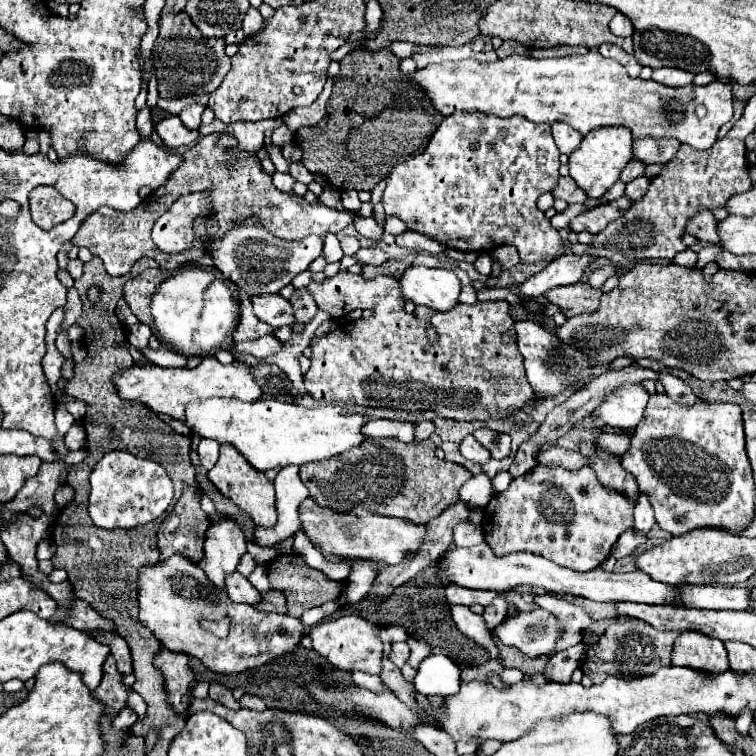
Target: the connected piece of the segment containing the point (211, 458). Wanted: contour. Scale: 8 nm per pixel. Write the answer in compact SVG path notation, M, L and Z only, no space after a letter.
M201 439L199 442L197 453L200 458L200 463L207 470L213 468L219 457L220 445L211 439Z

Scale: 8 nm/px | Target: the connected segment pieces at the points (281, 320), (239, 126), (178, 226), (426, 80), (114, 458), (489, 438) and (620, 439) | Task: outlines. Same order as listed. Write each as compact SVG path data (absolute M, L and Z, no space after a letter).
M267 294L267 296L251 296L253 300L253 312L255 316L273 326L273 328L279 328L279 326L291 326L295 320L293 320L293 308L289 304L289 300L281 298L279 294Z
M263 120L263 122L233 122L227 126L221 134L231 134L239 140L239 146L235 150L247 150L257 152L259 146L263 146L263 134L267 128L281 126L281 120Z
M191 192L191 194L179 196L177 202L155 222L153 242L157 244L157 248L161 248L167 254L181 254L185 250L193 248L193 242L195 242L193 220L197 216L211 216L211 210L213 210L213 200L211 200L209 192Z
M597 50L585 56L543 60L509 56L495 62L441 62L415 70L411 78L423 86L443 116L455 110L489 112L501 118L519 114L531 122L563 120L581 134L601 126L625 126L633 132L633 138L677 138L697 150L713 146L719 128L733 116L731 84L713 80L705 86L669 88L653 80L629 78L621 64L603 58Z
M125 450L107 452L91 470L91 520L99 528L135 528L161 518L173 500L173 482L153 460L137 458Z
M479 428L475 438L477 438L477 442L481 442L491 452L491 458L503 460L509 456L511 438L507 434L501 434L501 432L495 432L489 428Z
M605 430L593 440L593 446L605 448L607 452L613 452L615 456L623 456L629 448L629 442L631 442L631 436L623 436L623 434L615 434L613 430Z

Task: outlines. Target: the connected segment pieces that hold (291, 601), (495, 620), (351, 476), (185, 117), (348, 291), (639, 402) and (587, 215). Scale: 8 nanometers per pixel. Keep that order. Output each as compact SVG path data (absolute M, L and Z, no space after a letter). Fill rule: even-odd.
M279 554L269 566L267 566L267 572L269 572L269 588L271 590L279 590L285 594L285 600L287 600L287 614L293 616L293 618L301 618L301 614L313 606L319 606L323 602L329 602L329 600L335 600L339 594L341 594L341 584L335 582L335 580L329 580L323 572L319 570L313 570L305 564L303 556L297 556L297 554Z
M497 596L495 600L493 600L493 604L489 604L489 606L485 606L485 610L483 610L483 618L485 618L485 622L487 622L487 628L493 628L495 624L499 624L505 616L507 616L507 602L505 602L505 598L503 596Z
M367 438L361 448L351 448L333 460L299 466L299 476L321 508L351 512L361 506L381 516L427 524L457 502L459 488L473 476L455 462L439 460L435 448L431 440L405 444L393 438Z
M191 104L189 108L185 108L179 118L181 122L189 128L189 130L197 130L201 126L201 114L203 114L205 106L199 106L199 104Z
M337 272L333 278L325 278L323 282L311 282L307 290L315 298L317 306L329 316L345 316L357 308L371 308L375 312L369 320L361 318L347 326L339 326L331 334L311 342L313 358L305 386L307 394L315 400L361 404L371 408L393 408L407 412L433 410L437 416L443 418L471 422L501 418L507 412L521 408L533 396L533 388L527 382L521 354L517 352L517 336L513 330L515 322L509 316L507 302L457 304L453 312L437 312L431 320L421 320L415 314L405 312L401 288L391 276L375 276L373 280L363 280L361 274ZM429 328L437 332L435 344L427 338Z
M623 384L593 410L595 428L635 428L645 414L649 392L641 384Z
M609 202L609 204L597 206L597 208L589 210L589 212L583 212L579 216L571 218L569 228L573 232L591 232L591 234L597 234L599 230L603 230L611 220L615 220L621 214L623 214L623 210L617 208L617 202Z

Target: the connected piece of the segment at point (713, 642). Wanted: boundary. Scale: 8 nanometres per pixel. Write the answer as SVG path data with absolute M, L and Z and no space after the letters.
M681 632L675 640L673 666L695 668L699 672L725 672L729 670L725 646L717 638L709 638L701 632Z

